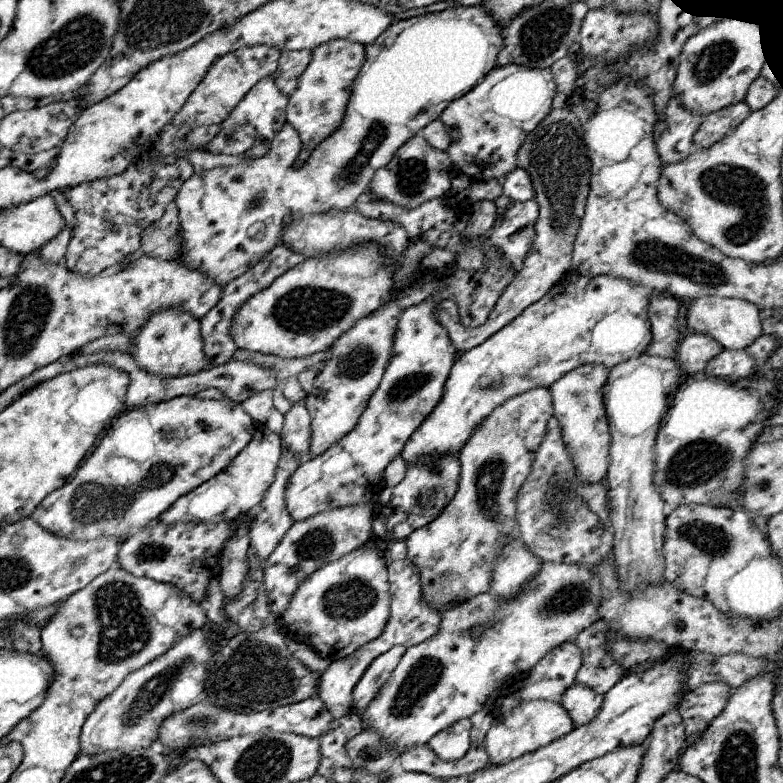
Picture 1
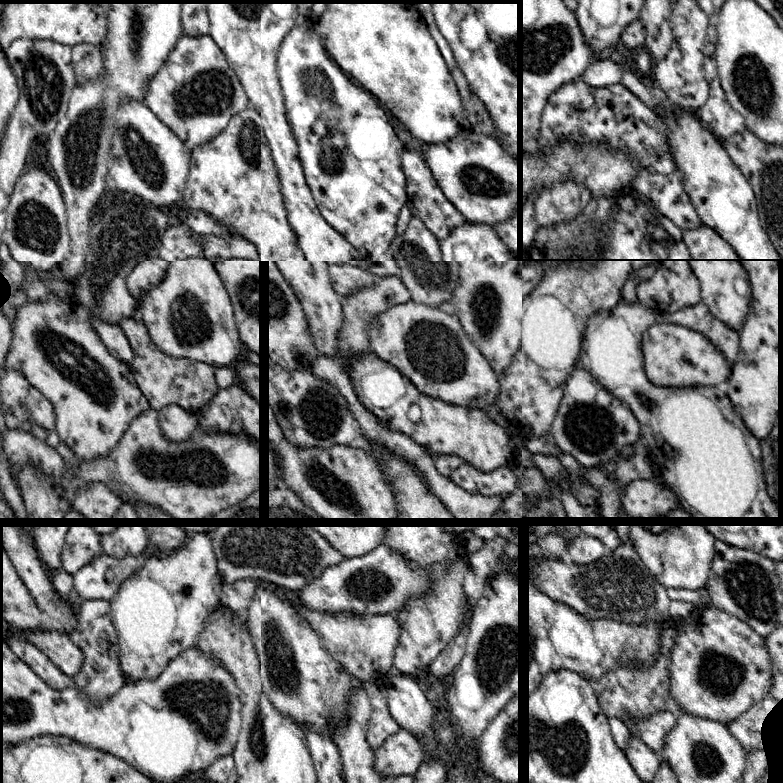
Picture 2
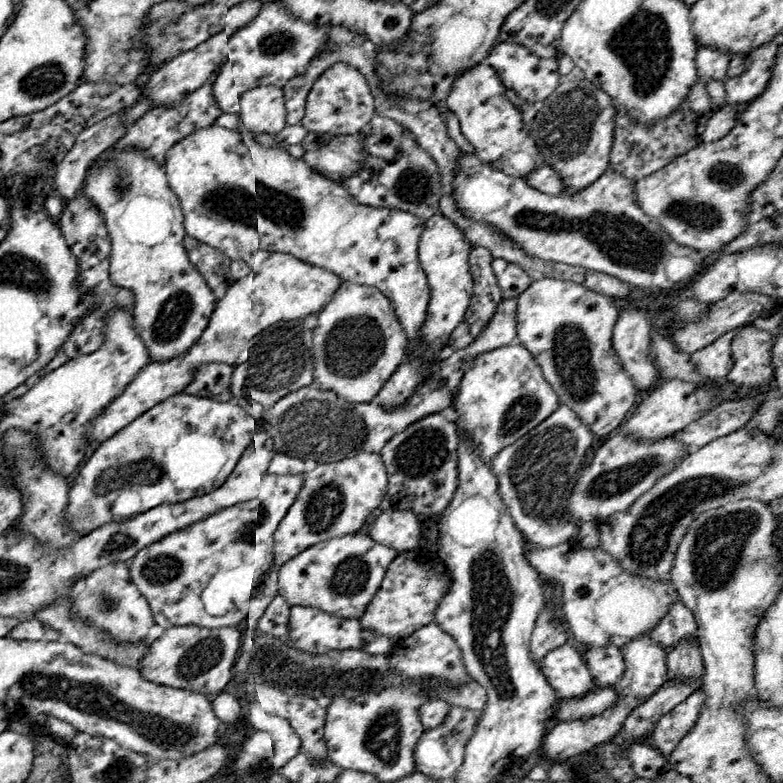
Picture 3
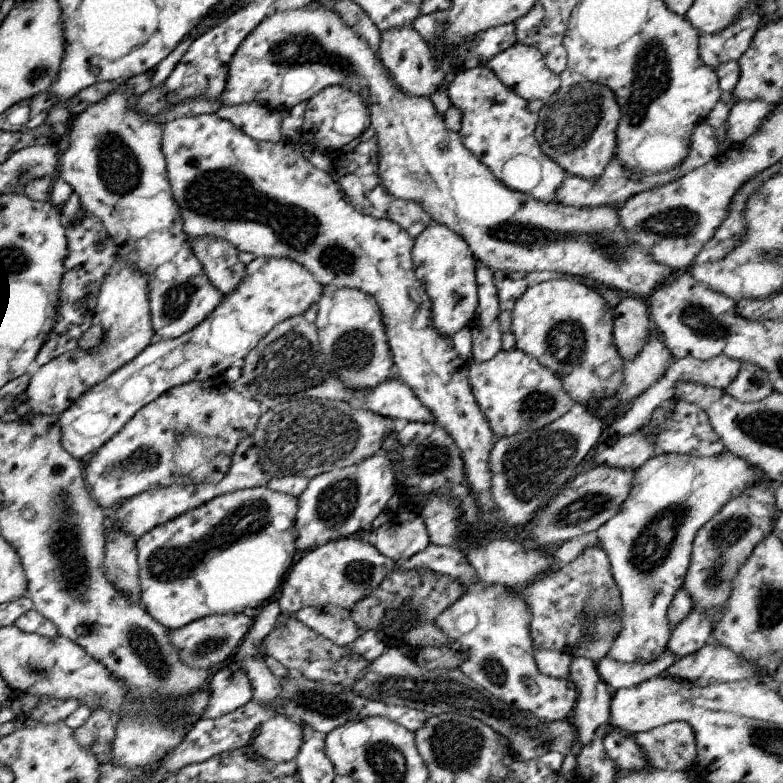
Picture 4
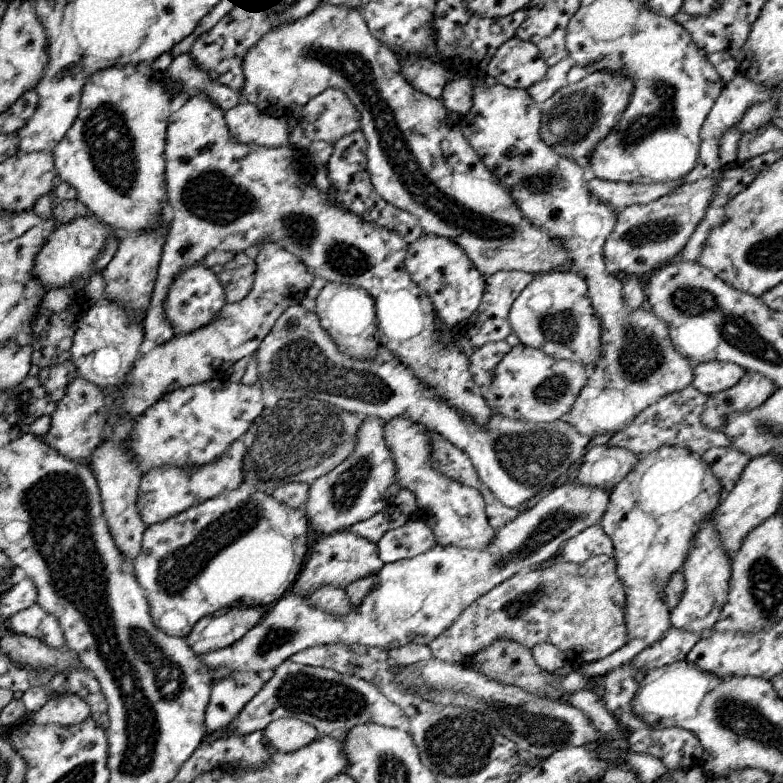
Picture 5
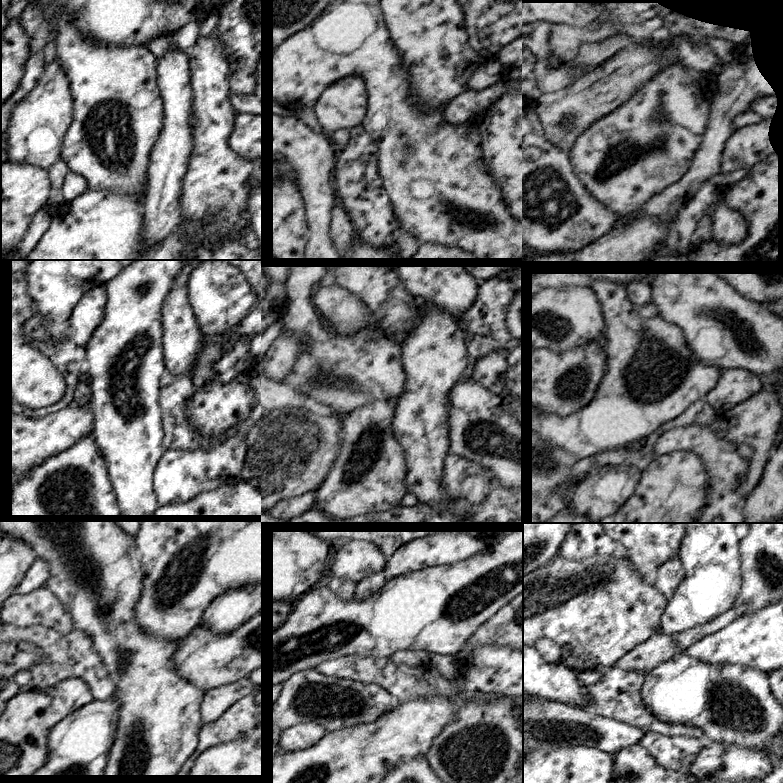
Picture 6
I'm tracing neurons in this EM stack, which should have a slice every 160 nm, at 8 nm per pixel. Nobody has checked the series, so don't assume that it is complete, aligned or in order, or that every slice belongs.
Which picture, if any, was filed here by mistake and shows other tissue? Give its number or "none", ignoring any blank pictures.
none

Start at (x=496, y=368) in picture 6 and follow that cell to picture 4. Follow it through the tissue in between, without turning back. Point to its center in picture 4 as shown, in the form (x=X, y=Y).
(x=486, y=342)

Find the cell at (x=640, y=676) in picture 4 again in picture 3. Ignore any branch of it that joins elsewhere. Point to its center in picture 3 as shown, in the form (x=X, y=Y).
(x=605, y=665)

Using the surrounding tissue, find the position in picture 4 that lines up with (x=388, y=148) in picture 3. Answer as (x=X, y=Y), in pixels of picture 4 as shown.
(x=389, y=157)

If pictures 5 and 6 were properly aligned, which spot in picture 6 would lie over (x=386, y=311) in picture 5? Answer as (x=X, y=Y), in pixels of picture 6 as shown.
(x=385, y=316)

